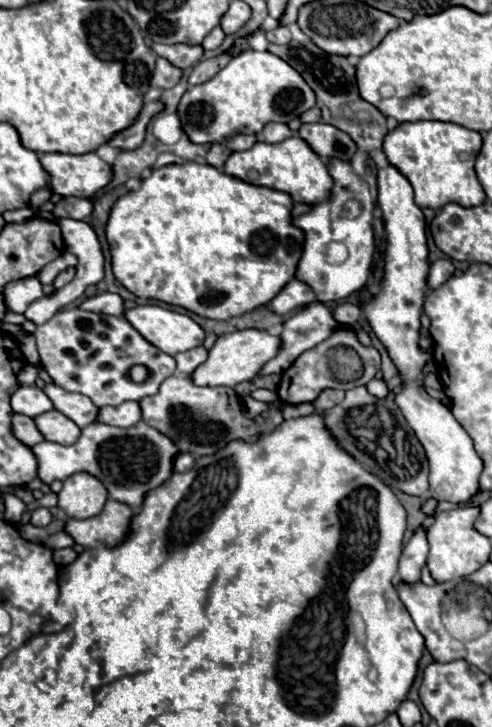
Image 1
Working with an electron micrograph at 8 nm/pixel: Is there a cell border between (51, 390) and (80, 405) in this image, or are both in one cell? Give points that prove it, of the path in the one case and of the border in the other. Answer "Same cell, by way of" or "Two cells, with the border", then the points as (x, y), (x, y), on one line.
Same cell, by way of (65, 400)

